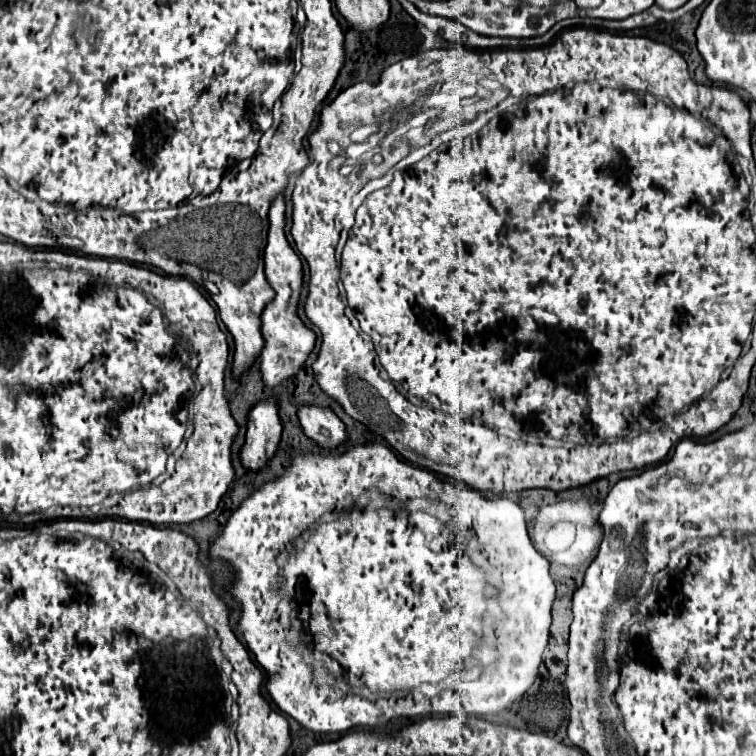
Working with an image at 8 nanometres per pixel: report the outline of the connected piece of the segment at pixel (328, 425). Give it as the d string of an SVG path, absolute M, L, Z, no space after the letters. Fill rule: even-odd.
M302 406L298 410L298 418L302 424L304 434L316 442L320 448L334 450L346 442L346 426L344 422L330 410L330 408L318 408L318 406ZM320 428L326 428L330 436L322 436Z

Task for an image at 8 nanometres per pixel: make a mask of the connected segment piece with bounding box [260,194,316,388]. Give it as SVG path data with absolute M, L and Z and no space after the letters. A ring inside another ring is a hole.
M280 194L268 212L270 230L268 230L268 246L264 254L266 278L276 290L276 298L262 312L262 334L266 340L266 346L260 356L260 374L262 374L262 382L268 388L276 388L284 380L296 376L316 344L316 334L308 326L304 326L304 322L298 316L298 300L302 294L304 274L302 274L302 262L298 254L290 248L284 234L284 212L286 212L286 204L284 204L284 196Z

